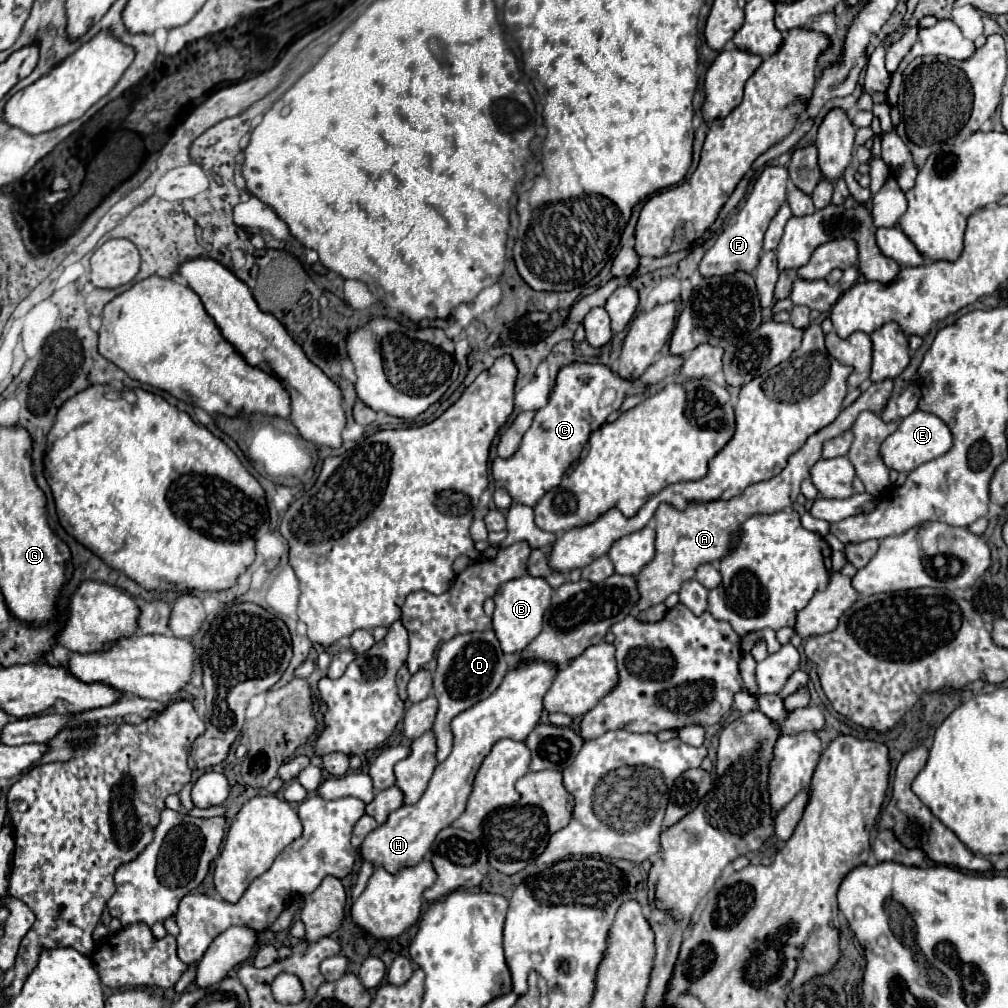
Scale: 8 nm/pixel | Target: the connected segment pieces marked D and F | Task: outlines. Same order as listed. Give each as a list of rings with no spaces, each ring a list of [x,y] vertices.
[[[492,630],[460,634],[440,646],[438,668],[434,670],[434,694],[440,702],[438,716],[434,722],[434,734],[438,740],[438,754],[436,754],[438,762],[444,762],[452,752],[452,740],[454,740],[450,732],[452,718],[468,710],[470,706],[478,704],[480,700],[488,698],[500,686],[506,670],[508,670],[506,656]]]
[[[768,166],[764,172],[756,178],[752,184],[740,212],[736,214],[734,222],[730,222],[716,238],[714,246],[704,254],[700,262],[700,274],[704,278],[710,276],[724,276],[724,274],[734,274],[736,270],[744,270],[746,274],[752,274],[754,268],[758,266],[760,254],[762,254],[762,242],[764,242],[764,232],[778,212],[778,208],[786,202],[786,180],[788,180],[788,170],[782,166]]]

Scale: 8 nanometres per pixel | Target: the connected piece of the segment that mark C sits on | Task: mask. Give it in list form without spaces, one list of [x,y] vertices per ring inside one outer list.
[[[574,362],[564,366],[558,372],[556,386],[548,404],[536,412],[530,430],[524,434],[520,450],[508,460],[494,460],[492,474],[496,486],[506,488],[514,502],[534,508],[548,490],[560,484],[568,466],[580,456],[590,432],[598,430],[606,422],[608,414],[620,408],[630,386],[630,380],[620,378],[616,372],[602,364]]]

